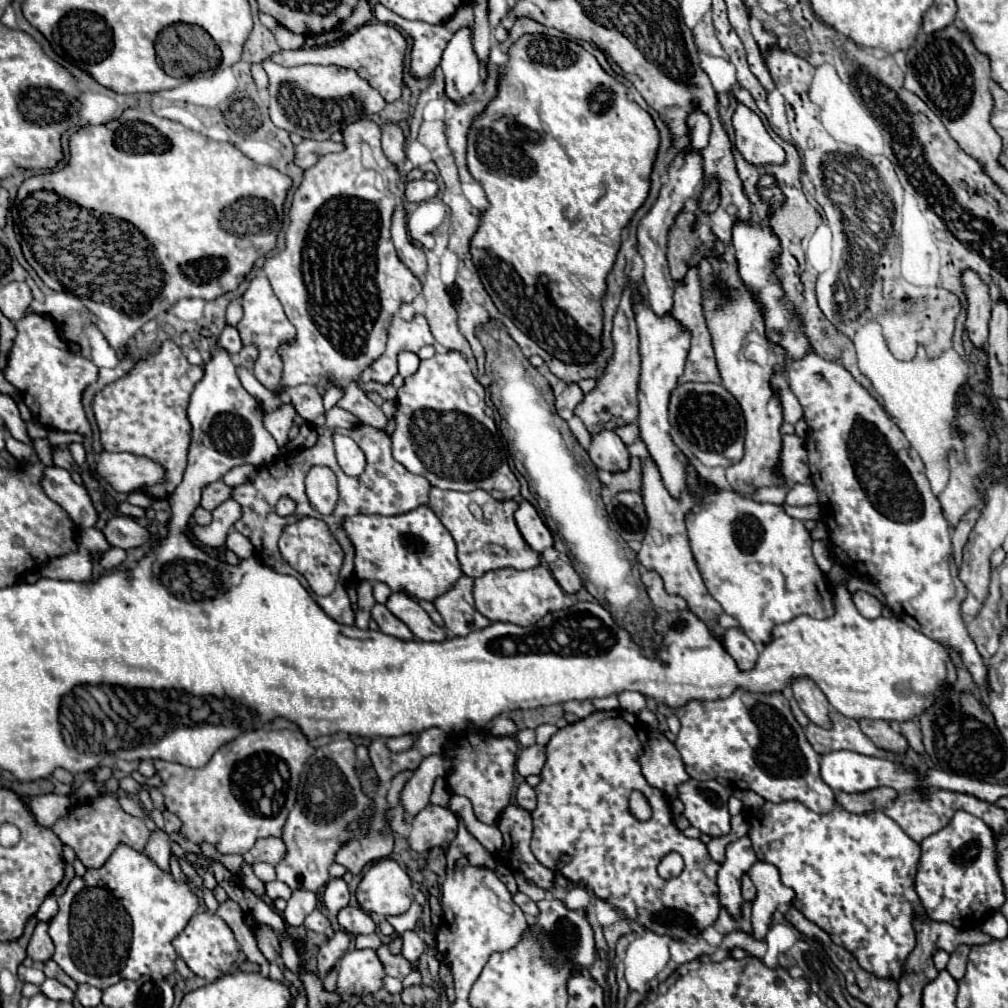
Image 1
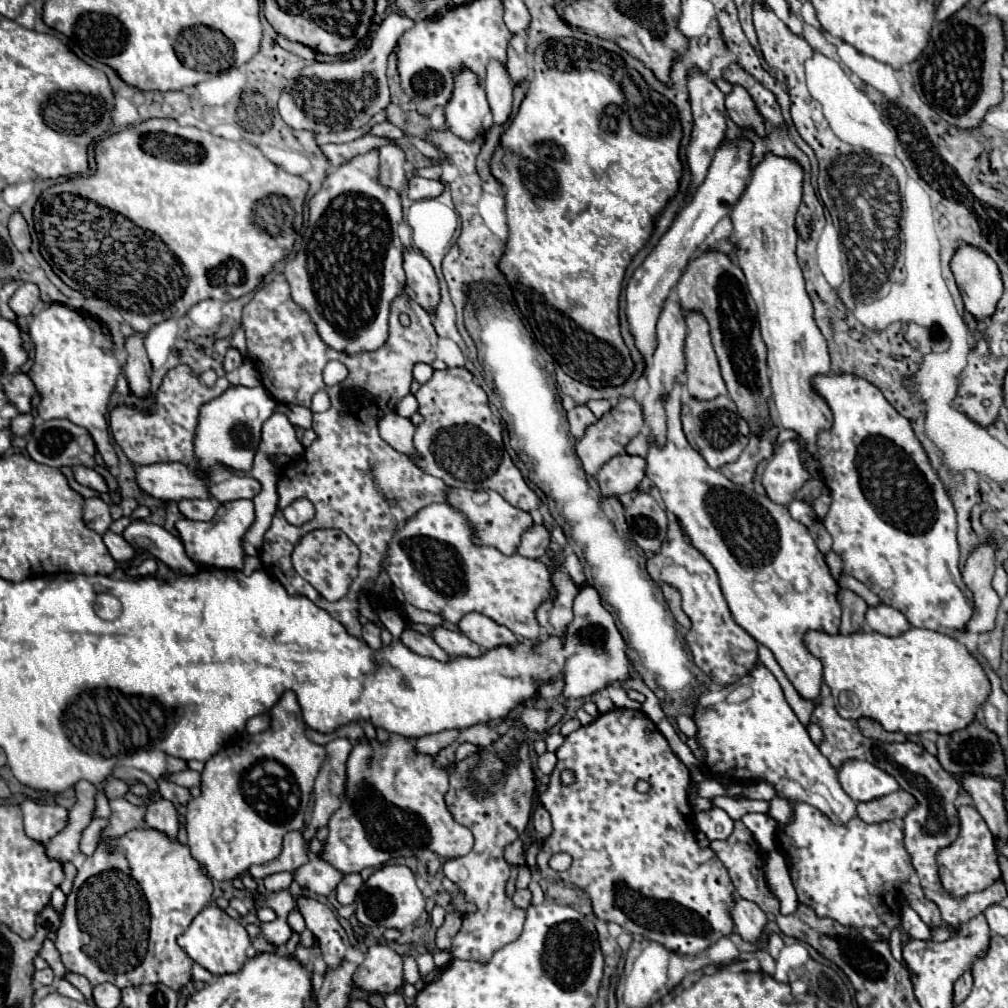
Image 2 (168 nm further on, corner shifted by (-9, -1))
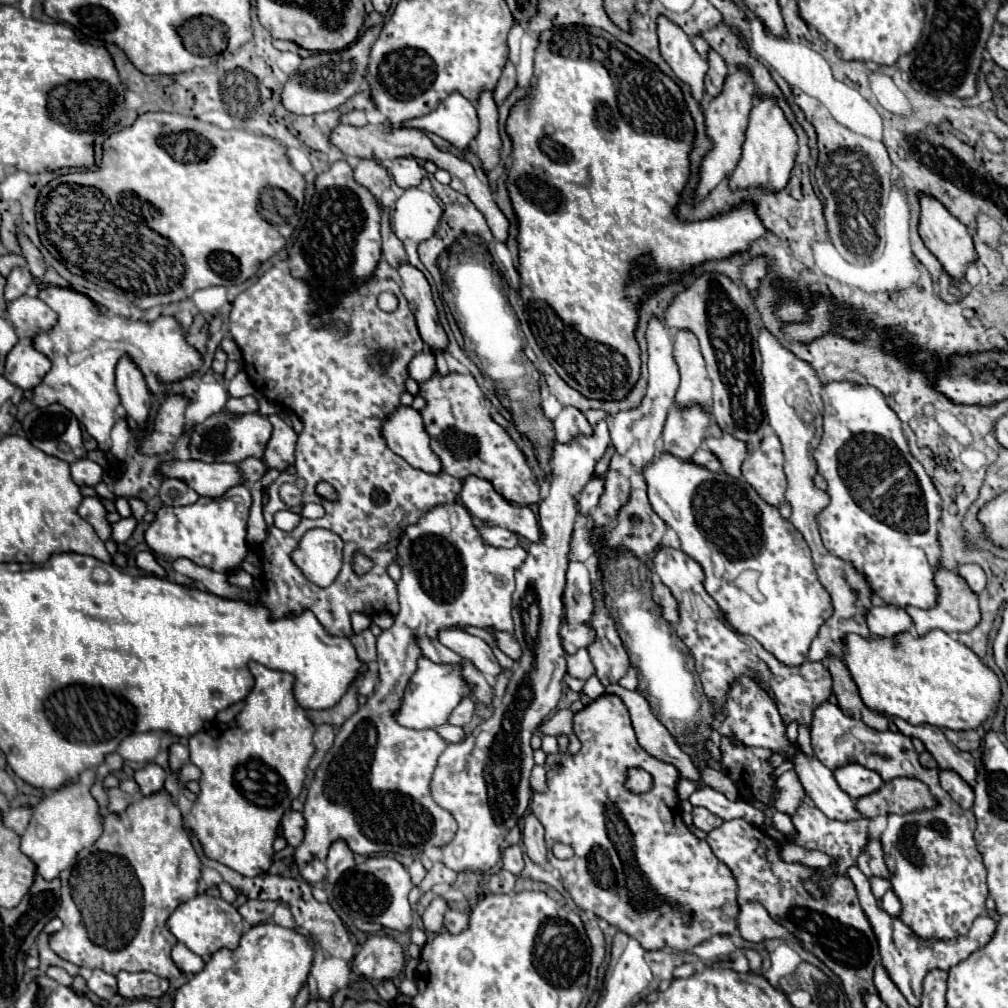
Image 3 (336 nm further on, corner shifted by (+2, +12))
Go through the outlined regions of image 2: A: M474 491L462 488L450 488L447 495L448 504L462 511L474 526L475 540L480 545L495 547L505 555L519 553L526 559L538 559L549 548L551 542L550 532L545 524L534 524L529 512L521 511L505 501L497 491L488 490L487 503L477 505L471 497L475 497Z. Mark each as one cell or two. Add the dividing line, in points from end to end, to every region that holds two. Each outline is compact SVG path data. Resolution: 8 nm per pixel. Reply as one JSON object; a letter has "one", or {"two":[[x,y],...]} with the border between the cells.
{"A":{"two":[[533,523],[520,537],[515,547],[516,552]]}}

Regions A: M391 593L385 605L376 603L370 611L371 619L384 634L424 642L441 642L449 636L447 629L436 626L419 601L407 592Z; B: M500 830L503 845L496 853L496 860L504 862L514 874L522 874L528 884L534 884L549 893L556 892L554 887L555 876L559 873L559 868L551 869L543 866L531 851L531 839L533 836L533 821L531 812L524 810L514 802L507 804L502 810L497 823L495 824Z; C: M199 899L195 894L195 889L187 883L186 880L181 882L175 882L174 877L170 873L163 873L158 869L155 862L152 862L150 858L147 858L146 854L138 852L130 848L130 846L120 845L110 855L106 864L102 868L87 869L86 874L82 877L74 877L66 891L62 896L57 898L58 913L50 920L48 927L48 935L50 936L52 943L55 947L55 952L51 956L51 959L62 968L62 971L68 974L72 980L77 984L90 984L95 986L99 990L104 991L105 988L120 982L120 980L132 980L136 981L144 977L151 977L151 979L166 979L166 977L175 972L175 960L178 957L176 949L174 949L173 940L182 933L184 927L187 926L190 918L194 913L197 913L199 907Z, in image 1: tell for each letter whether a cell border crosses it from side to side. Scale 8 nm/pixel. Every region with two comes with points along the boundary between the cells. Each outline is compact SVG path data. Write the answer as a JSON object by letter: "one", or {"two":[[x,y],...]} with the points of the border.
{"A":{"two":[[384,605],[410,630],[415,638]]},"B":"one","C":"one"}

